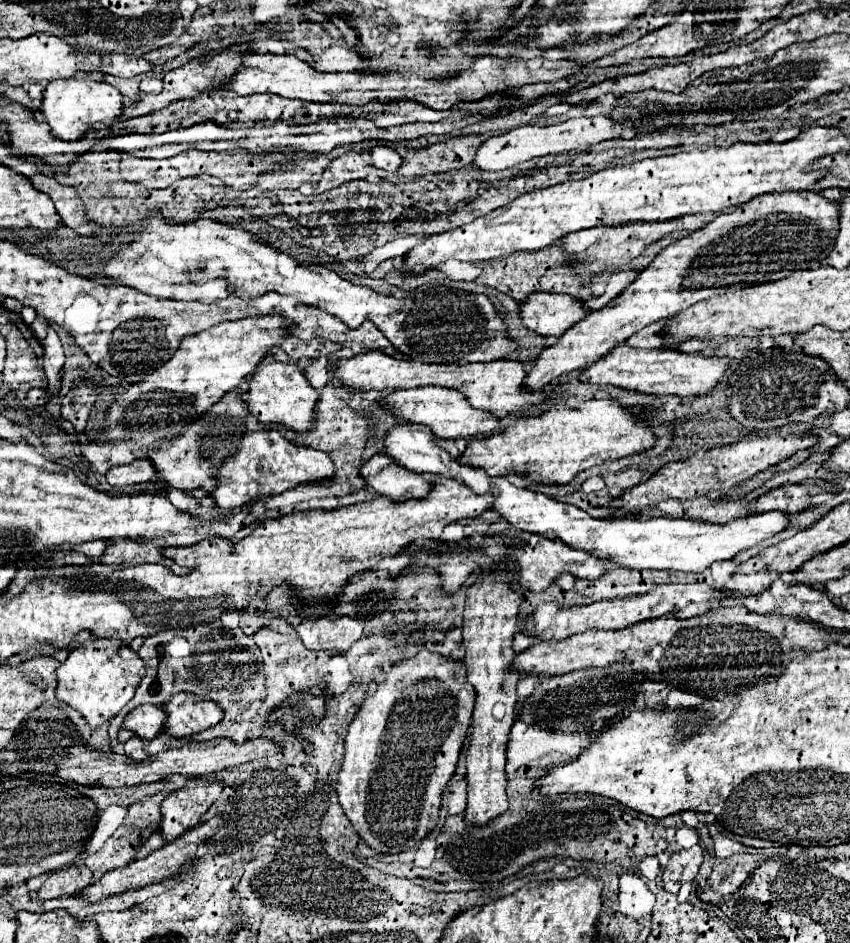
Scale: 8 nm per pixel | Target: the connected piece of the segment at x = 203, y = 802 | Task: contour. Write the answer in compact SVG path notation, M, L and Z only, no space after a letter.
M201 778L187 780L183 790L169 794L161 804L161 826L159 832L165 842L173 842L187 830L201 822L201 816L219 798L221 782L205 782Z

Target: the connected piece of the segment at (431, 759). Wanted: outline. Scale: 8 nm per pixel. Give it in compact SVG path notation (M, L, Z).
M421 648L411 660L391 666L385 676L387 680L377 684L373 694L367 694L359 714L349 724L341 766L343 770L339 772L337 782L339 804L343 806L355 832L377 852L389 852L391 848L381 836L375 834L393 834L393 846L399 836L411 836L413 848L435 828L439 820L441 794L455 772L475 700L475 690L467 682L465 664L439 658L439 654L429 652L427 648Z

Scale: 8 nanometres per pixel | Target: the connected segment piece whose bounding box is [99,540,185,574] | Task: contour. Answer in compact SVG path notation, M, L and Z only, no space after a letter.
M119 540L117 544L111 544L101 554L99 562L107 566L137 566L137 564L163 564L171 568L175 574L185 574L185 568L177 566L173 560L163 558L163 548L159 548L157 542L133 542L133 540Z

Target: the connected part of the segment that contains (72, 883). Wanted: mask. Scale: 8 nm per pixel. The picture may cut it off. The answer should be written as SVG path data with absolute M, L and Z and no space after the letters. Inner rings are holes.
M67 866L65 870L55 870L39 888L39 898L51 900L61 896L73 896L91 884L91 870L85 866Z

